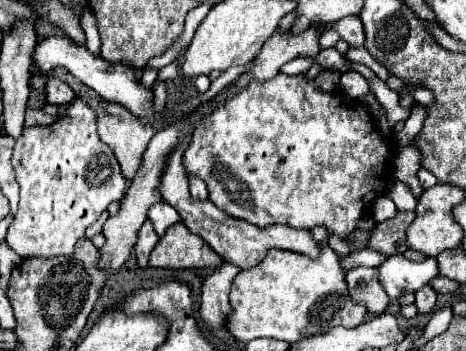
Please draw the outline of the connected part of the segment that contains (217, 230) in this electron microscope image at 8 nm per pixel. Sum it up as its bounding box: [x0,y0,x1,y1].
[161,145,323,269]

